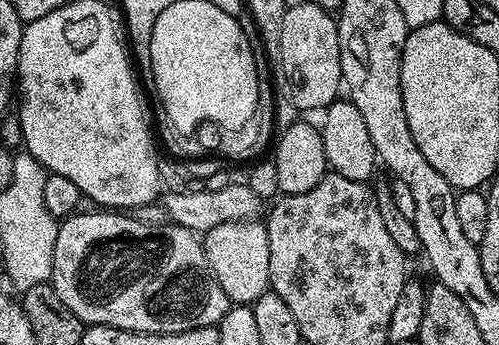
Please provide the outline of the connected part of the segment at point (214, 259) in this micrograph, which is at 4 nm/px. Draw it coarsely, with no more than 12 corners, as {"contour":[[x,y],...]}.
{"contour":[[256,219],[203,234],[229,302],[269,292],[270,239]]}

